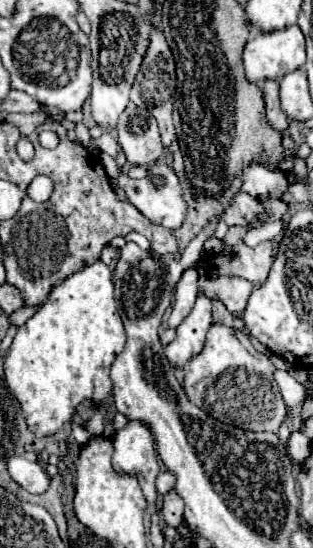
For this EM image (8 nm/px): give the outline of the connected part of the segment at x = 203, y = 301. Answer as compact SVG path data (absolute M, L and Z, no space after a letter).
M199 293L193 311L177 327L177 337L165 347L165 355L175 369L183 369L201 351L211 323L211 299Z

